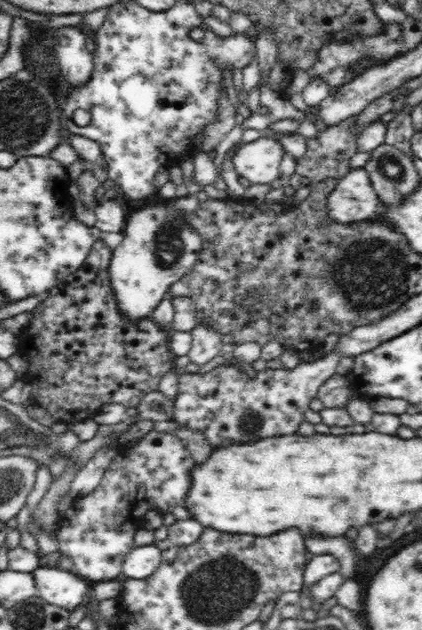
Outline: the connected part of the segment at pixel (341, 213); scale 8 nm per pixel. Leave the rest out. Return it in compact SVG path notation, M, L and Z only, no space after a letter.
M363 168L351 169L346 176L336 179L334 190L328 194L328 217L336 223L353 223L360 221L380 221L382 202L372 188L370 175Z

